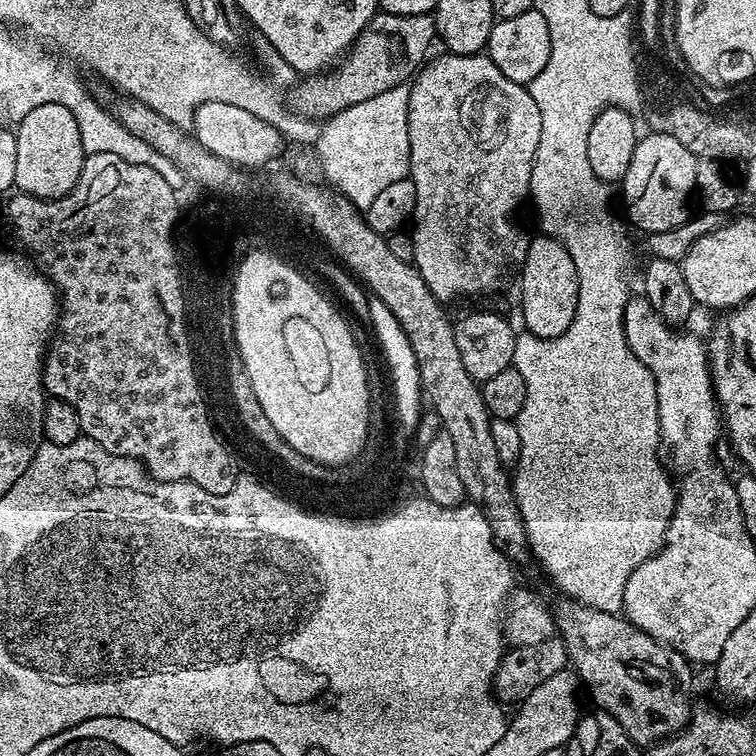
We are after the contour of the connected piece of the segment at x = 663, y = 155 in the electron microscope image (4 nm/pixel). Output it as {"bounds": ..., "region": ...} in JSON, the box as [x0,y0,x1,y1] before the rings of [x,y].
{"bounds":[622,131,698,234],"region":[[[653,131],[647,135],[637,139],[634,158],[630,158],[622,187],[629,218],[644,234],[651,234],[674,230],[690,219],[688,199],[694,196],[698,156],[689,145],[678,142],[678,138]]]}

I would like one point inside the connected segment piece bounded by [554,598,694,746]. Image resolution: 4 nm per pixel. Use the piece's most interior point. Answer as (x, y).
(644, 685)

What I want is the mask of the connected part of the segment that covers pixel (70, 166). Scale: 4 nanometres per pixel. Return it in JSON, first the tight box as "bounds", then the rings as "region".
{"bounds":[14,104,85,200],"region":[[[43,104],[34,106],[15,125],[16,157],[14,158],[14,174],[16,175],[15,187],[25,196],[36,196],[39,200],[57,200],[68,195],[75,188],[78,178],[84,169],[85,151],[80,138],[78,124],[70,110],[61,104]]]}

